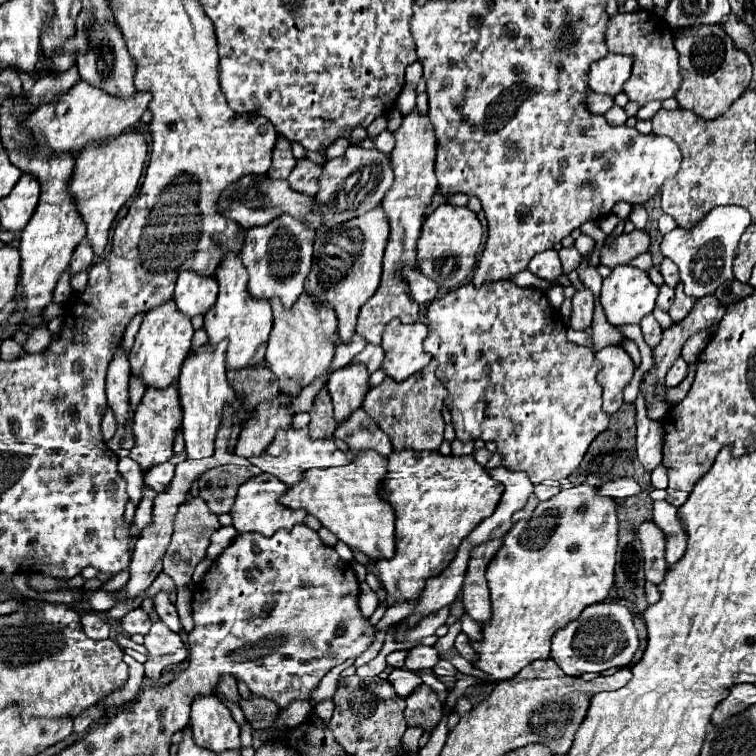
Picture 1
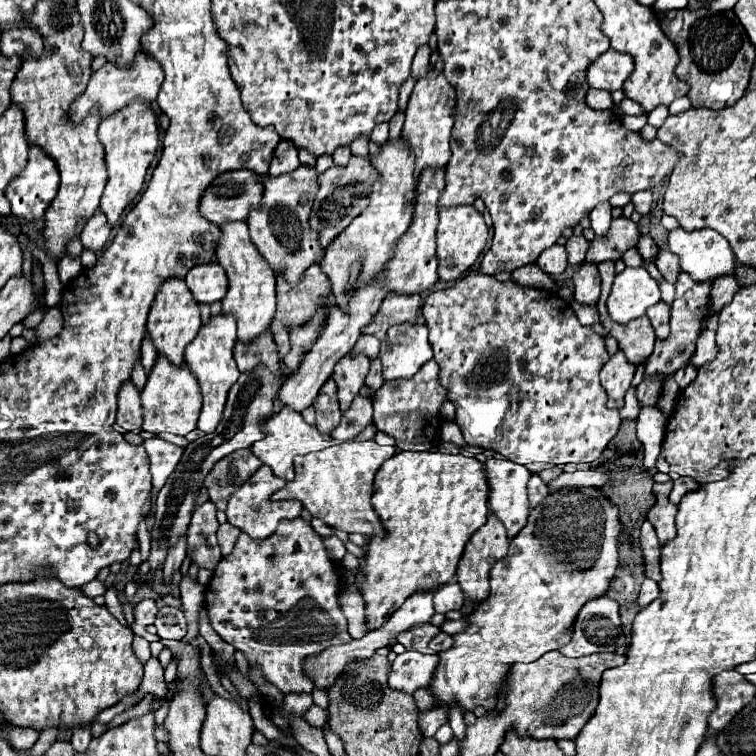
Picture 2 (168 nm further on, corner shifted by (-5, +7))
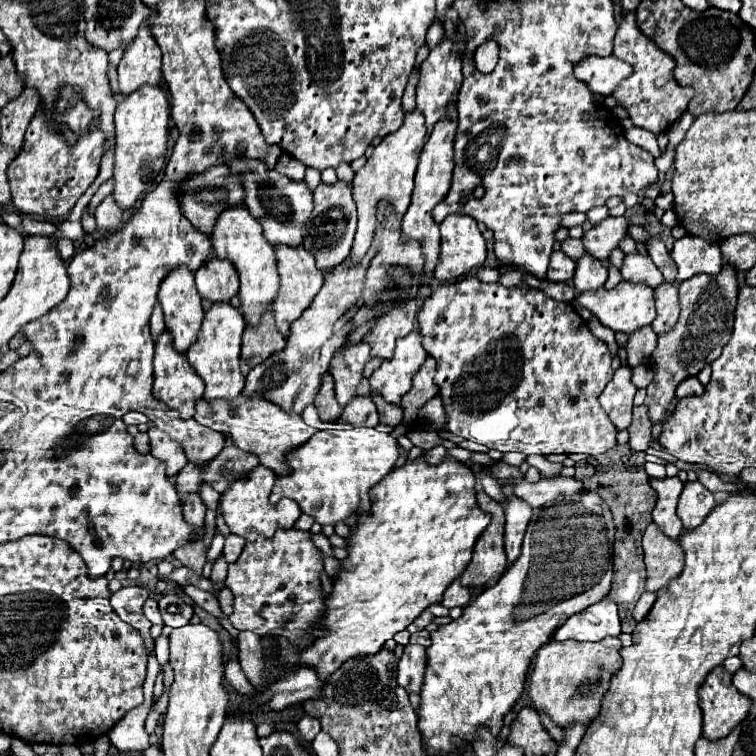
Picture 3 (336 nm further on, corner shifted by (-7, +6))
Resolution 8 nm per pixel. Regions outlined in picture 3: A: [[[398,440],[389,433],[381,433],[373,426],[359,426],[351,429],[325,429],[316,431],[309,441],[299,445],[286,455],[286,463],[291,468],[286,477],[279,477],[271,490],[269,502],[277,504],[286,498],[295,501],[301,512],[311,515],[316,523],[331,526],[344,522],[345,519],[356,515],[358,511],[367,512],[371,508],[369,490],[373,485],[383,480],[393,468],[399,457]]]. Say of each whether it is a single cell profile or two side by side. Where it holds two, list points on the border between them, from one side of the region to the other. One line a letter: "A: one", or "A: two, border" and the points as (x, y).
A: one

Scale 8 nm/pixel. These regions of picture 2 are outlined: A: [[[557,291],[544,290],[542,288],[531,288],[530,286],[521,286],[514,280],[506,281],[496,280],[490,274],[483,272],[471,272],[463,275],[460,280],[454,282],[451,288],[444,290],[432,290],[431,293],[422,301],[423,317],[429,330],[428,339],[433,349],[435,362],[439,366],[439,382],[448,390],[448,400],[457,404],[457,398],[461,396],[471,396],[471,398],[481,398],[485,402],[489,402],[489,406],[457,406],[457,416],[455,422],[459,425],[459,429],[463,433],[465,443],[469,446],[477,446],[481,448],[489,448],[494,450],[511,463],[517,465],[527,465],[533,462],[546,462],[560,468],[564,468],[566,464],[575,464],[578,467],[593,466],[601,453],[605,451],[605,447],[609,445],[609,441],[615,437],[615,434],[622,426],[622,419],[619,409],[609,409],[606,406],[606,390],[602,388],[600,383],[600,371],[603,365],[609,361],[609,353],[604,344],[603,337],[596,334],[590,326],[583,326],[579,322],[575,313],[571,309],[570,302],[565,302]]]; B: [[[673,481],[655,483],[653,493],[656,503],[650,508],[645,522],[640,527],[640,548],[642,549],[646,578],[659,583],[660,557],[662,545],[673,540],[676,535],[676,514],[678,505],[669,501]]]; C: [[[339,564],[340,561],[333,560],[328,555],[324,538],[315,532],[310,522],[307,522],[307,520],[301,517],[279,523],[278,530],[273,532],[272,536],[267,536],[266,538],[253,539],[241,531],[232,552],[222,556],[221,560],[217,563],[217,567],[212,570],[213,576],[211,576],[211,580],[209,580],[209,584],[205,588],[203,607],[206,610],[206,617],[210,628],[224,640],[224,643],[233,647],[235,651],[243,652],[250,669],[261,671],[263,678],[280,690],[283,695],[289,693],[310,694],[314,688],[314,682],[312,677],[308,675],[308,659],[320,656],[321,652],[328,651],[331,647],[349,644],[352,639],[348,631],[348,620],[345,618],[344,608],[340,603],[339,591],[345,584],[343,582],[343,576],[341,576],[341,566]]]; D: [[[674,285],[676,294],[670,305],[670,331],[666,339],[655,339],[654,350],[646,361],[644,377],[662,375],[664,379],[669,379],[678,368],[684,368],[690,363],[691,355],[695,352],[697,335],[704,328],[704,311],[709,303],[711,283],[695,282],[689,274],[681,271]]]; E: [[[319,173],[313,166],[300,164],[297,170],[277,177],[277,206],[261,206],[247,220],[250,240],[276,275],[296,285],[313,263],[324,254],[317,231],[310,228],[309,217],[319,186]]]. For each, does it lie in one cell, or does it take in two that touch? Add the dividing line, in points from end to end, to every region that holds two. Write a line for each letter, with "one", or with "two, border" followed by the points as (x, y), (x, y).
A: one
B: two, border (646, 520), (651, 524), (655, 530), (656, 538), (662, 544)
C: one
D: one
E: one

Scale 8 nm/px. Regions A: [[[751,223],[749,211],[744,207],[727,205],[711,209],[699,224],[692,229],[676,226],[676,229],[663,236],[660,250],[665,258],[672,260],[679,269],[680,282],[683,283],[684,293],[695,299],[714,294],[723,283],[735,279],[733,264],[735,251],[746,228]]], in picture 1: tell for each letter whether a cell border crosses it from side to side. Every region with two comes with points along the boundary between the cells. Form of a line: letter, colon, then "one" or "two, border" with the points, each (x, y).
A: one

